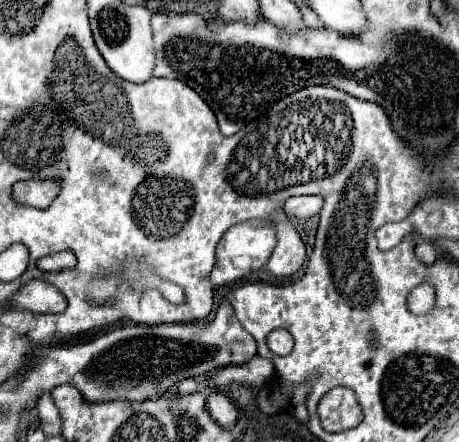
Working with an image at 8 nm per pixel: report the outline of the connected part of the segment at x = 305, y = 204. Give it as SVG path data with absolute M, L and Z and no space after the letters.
M293 196L285 202L285 214L293 214L297 218L311 218L317 216L323 208L321 196Z

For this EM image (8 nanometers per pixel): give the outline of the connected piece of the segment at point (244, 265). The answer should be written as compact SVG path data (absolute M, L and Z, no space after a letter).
M247 220L243 224L231 226L217 244L217 264L215 264L213 272L211 272L213 286L229 284L233 280L239 280L239 278L259 270L267 262L267 258L271 256L275 244L277 244L277 240L275 240L275 230L273 230L271 222Z

